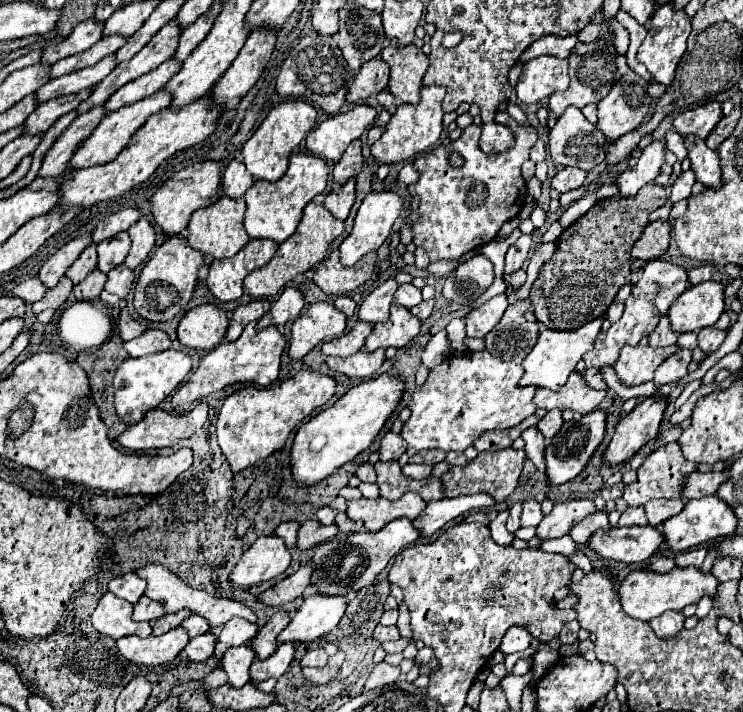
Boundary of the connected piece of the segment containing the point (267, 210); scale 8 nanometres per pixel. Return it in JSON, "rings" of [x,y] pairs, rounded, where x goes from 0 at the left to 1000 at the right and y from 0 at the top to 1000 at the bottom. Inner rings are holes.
{"rings":[[[394,213],[389,219],[389,239],[384,242],[384,247],[378,253],[373,253],[373,256],[346,253],[330,270],[330,284],[332,284],[330,326],[338,334],[362,334],[373,343],[384,340],[397,326],[397,320],[405,309],[405,298],[413,289],[413,284],[419,284],[424,272],[432,272],[437,267],[440,247],[443,247],[443,233],[437,225],[432,225],[421,216]]]}

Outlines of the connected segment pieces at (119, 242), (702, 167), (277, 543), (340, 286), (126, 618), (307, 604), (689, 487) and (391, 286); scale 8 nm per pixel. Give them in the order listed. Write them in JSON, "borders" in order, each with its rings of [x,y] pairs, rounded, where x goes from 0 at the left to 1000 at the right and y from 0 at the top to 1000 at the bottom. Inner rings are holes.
{"borders":[[[[160,326],[157,331],[133,340],[131,343],[131,357],[133,357],[133,374],[131,376],[136,382],[147,382],[149,376],[160,374],[168,365],[174,348],[176,348],[176,337],[174,337],[171,326]]],[[[922,191],[922,208],[927,211],[930,239],[935,242],[938,253],[946,256],[949,264],[968,264],[973,253],[965,211],[952,208],[952,202],[938,191]]],[[[351,753],[324,781],[311,803],[311,815],[322,823],[341,823],[373,812],[386,801],[392,775],[376,753]]],[[[448,351],[443,362],[424,379],[421,393],[437,413],[464,413],[483,404],[489,396],[499,390],[505,365],[507,357],[499,354],[497,360],[489,360],[483,371],[462,374],[456,368],[456,351]]],[[[141,831],[122,865],[125,882],[155,899],[174,890],[184,890],[190,896],[201,893],[203,890],[201,874],[179,874],[176,860],[179,860],[179,851],[171,843],[163,843],[149,831]]],[[[421,834],[410,840],[397,868],[373,893],[373,902],[376,904],[384,904],[384,902],[402,904],[402,902],[421,902],[437,893],[456,876],[464,860],[464,851],[467,851],[464,837]]],[[[930,663],[927,669],[922,669],[919,674],[919,688],[917,697],[919,702],[933,702],[933,699],[946,699],[946,697],[957,697],[965,691],[968,680],[978,674],[976,663]]],[[[524,390],[510,404],[505,404],[483,430],[483,438],[480,438],[483,449],[497,455],[524,449],[524,430],[526,430],[532,407],[534,407],[534,396],[529,390]]]]}

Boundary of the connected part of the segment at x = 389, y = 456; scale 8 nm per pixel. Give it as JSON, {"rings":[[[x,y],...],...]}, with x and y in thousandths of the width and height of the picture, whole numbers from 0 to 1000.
{"rings":[[[521,607],[513,618],[513,626],[510,626],[510,640],[513,640],[513,649],[524,649],[524,646],[537,646],[537,640],[545,635],[548,624],[545,618],[540,615],[540,610],[532,610],[532,607]]]}

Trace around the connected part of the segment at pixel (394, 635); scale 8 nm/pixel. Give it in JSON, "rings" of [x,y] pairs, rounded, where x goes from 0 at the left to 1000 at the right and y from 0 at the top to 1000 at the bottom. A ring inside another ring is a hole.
{"rings":[[[507,876],[502,893],[505,893],[505,899],[510,899],[510,902],[518,902],[518,899],[537,899],[537,896],[540,896],[534,879],[515,879],[515,876]]]}

